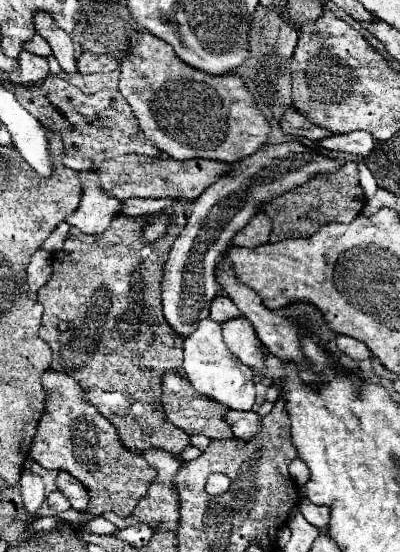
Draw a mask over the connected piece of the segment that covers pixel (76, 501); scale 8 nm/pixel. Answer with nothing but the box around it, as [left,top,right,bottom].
[58,472,90,512]

